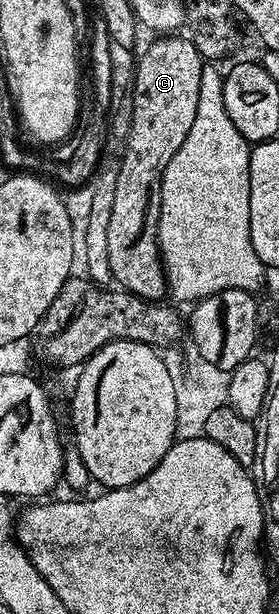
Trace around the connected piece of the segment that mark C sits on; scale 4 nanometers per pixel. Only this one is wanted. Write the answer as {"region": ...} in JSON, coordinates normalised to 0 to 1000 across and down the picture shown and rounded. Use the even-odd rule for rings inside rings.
{"region":[[[570,60],[495,91],[484,106],[484,155],[477,158],[477,197],[455,213],[455,241],[434,262],[434,282],[419,282],[419,301],[405,308],[398,336],[376,352],[376,397],[394,446],[412,451],[437,472],[502,480],[509,487],[570,490],[602,479],[599,446],[584,443],[584,422],[570,415],[570,349],[584,322],[577,321],[577,295],[584,277],[606,262],[620,262],[620,249],[649,243],[649,230],[677,223],[677,210],[692,210],[692,191],[706,191],[706,158],[720,147],[720,119],[735,98],[681,62]]]}

